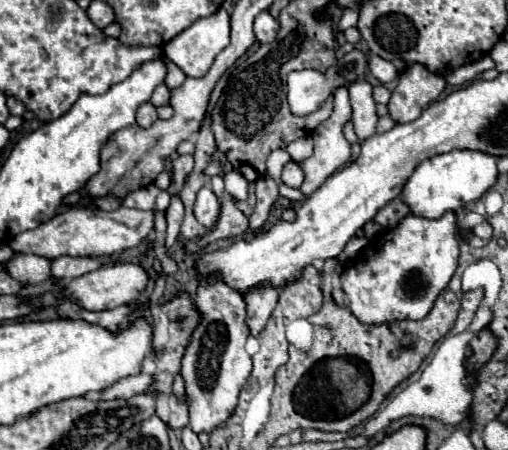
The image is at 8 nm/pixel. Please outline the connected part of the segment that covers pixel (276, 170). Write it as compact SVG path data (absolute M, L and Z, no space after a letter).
M276 149L272 151L266 161L266 174L270 175L278 185L281 185L283 167L290 160L291 157L283 149Z

